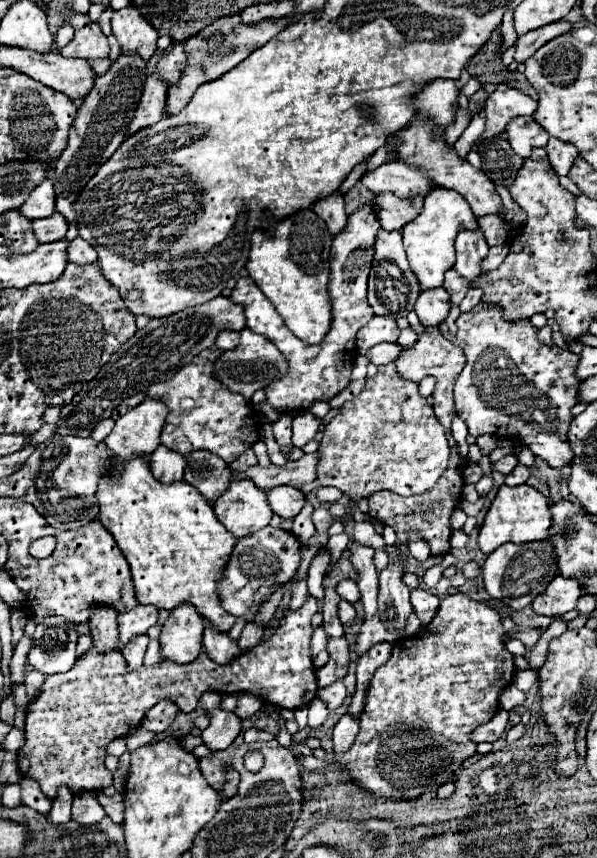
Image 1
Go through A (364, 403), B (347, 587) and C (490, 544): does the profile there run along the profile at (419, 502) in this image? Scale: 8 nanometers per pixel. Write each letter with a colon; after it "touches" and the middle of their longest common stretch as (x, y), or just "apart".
A: touches (411, 494)
B: apart
C: apart

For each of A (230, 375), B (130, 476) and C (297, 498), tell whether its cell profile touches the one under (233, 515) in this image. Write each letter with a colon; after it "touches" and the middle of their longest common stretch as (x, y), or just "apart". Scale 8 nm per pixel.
A: apart
B: touches (222, 523)
C: touches (268, 503)

